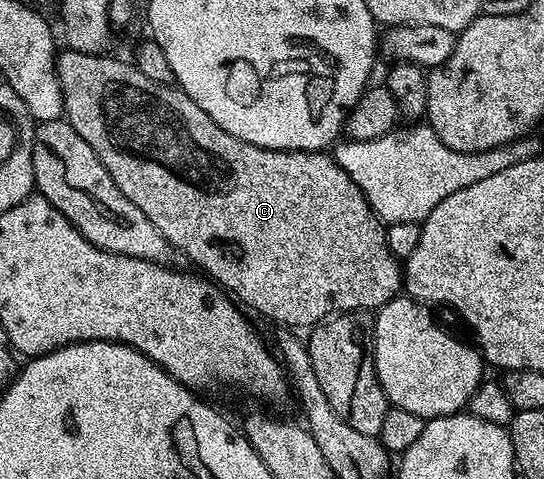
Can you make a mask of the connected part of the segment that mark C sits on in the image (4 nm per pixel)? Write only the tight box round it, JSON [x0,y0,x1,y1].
[57,48,403,327]

